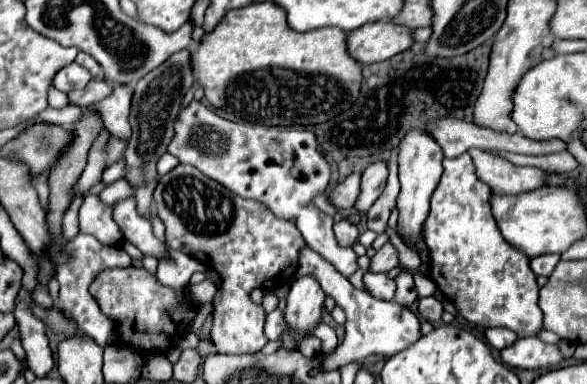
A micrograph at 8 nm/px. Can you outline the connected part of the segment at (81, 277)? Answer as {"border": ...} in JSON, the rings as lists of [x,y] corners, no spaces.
{"border":[[[78,235],[76,239],[68,241],[66,245],[66,251],[72,255],[72,261],[62,265],[62,267],[56,267],[56,279],[60,283],[60,295],[58,295],[58,301],[62,297],[62,301],[66,301],[66,307],[68,307],[68,315],[74,317],[74,319],[90,319],[100,311],[96,299],[90,295],[88,287],[92,283],[92,279],[96,279],[96,275],[104,269],[114,269],[114,267],[130,267],[132,265],[132,257],[122,249],[122,247],[110,247],[110,245],[102,245],[98,239],[92,239],[92,235]]]}

